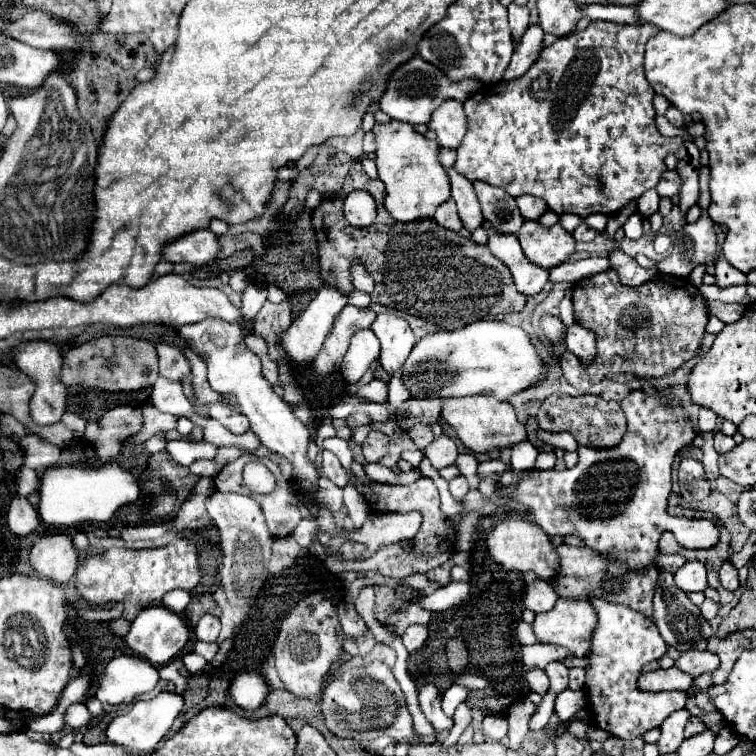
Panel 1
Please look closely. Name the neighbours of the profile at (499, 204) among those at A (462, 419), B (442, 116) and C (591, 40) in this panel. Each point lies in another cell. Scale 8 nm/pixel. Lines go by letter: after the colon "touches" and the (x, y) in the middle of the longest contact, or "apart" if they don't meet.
A: apart
B: apart
C: touches (495, 185)

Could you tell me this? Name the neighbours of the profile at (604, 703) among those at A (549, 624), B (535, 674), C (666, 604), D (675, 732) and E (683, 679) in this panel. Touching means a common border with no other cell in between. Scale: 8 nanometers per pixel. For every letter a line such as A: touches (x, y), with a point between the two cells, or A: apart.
A: touches (594, 625)
B: apart
C: touches (659, 632)
D: touches (669, 716)
E: touches (656, 691)

